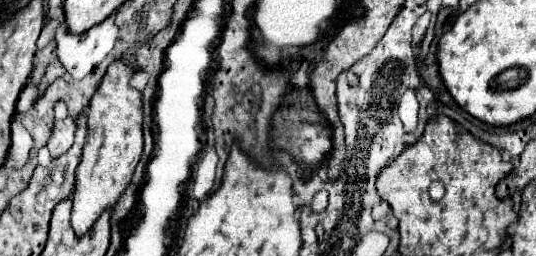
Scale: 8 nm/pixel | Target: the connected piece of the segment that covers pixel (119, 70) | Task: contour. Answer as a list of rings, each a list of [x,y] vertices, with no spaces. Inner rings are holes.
[[[115,61],[109,65],[97,93],[89,103],[89,137],[83,149],[83,159],[75,175],[75,197],[71,211],[71,225],[81,237],[97,221],[101,211],[113,207],[125,185],[129,185],[133,169],[141,157],[143,149],[143,111],[141,111],[141,93],[131,85],[135,69],[125,61]]]

